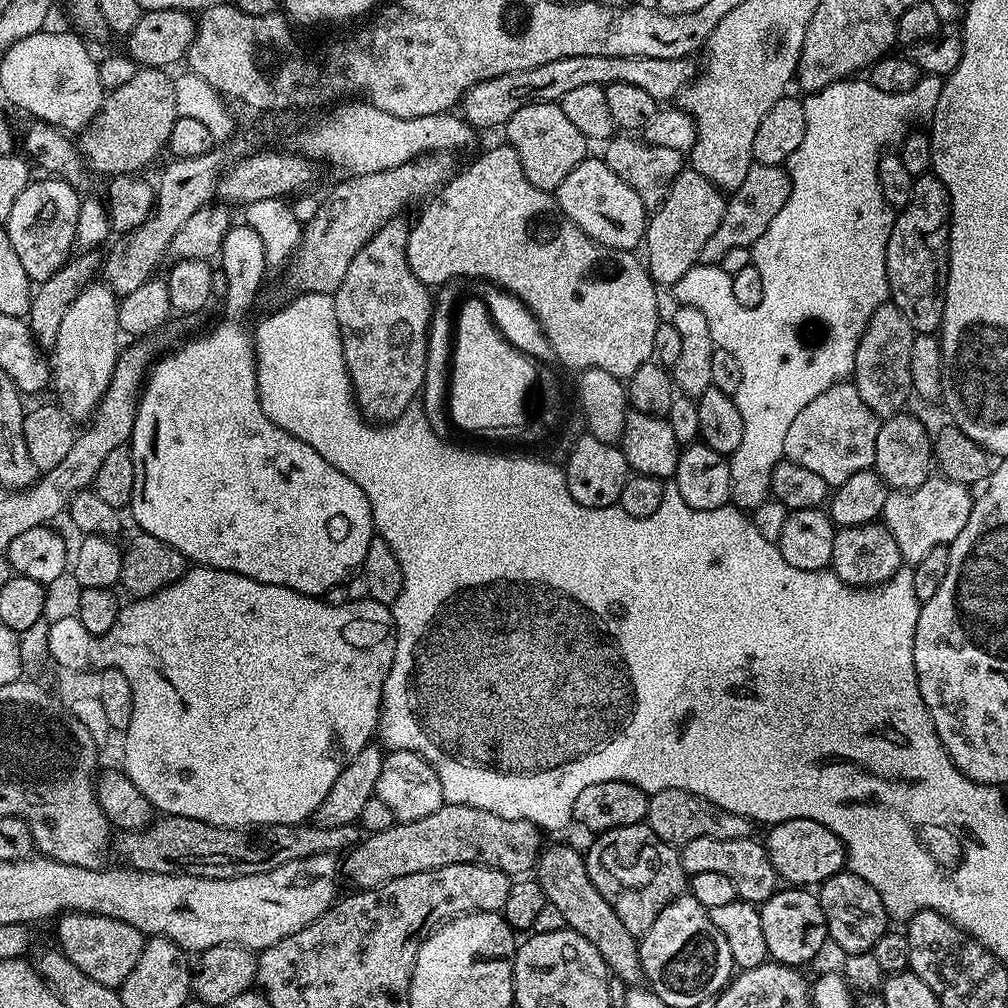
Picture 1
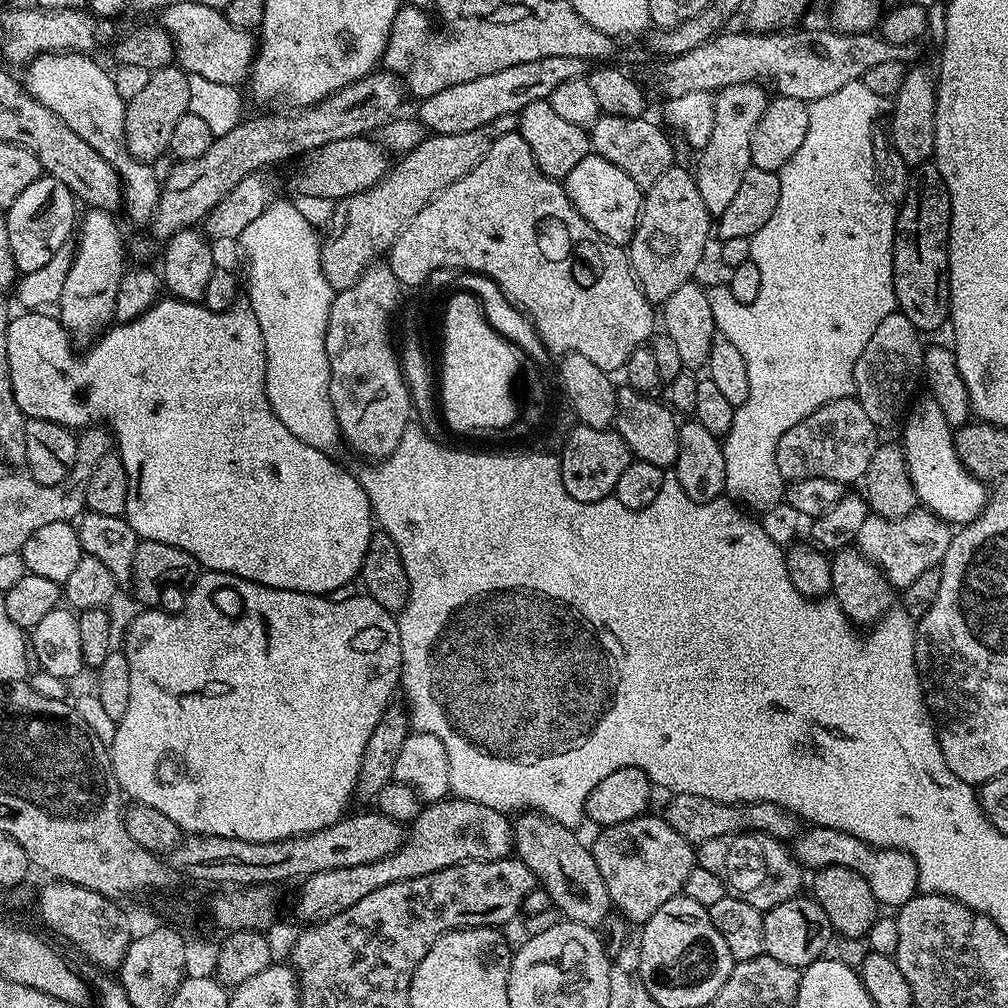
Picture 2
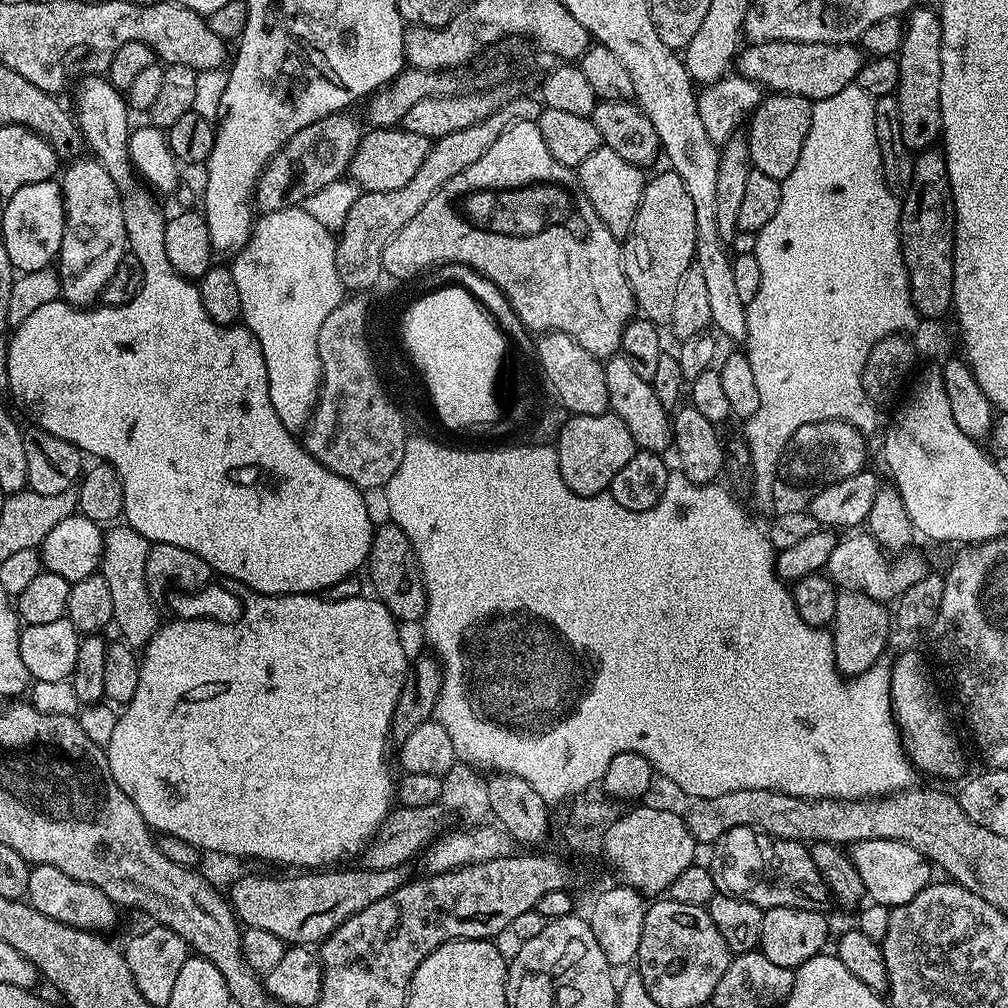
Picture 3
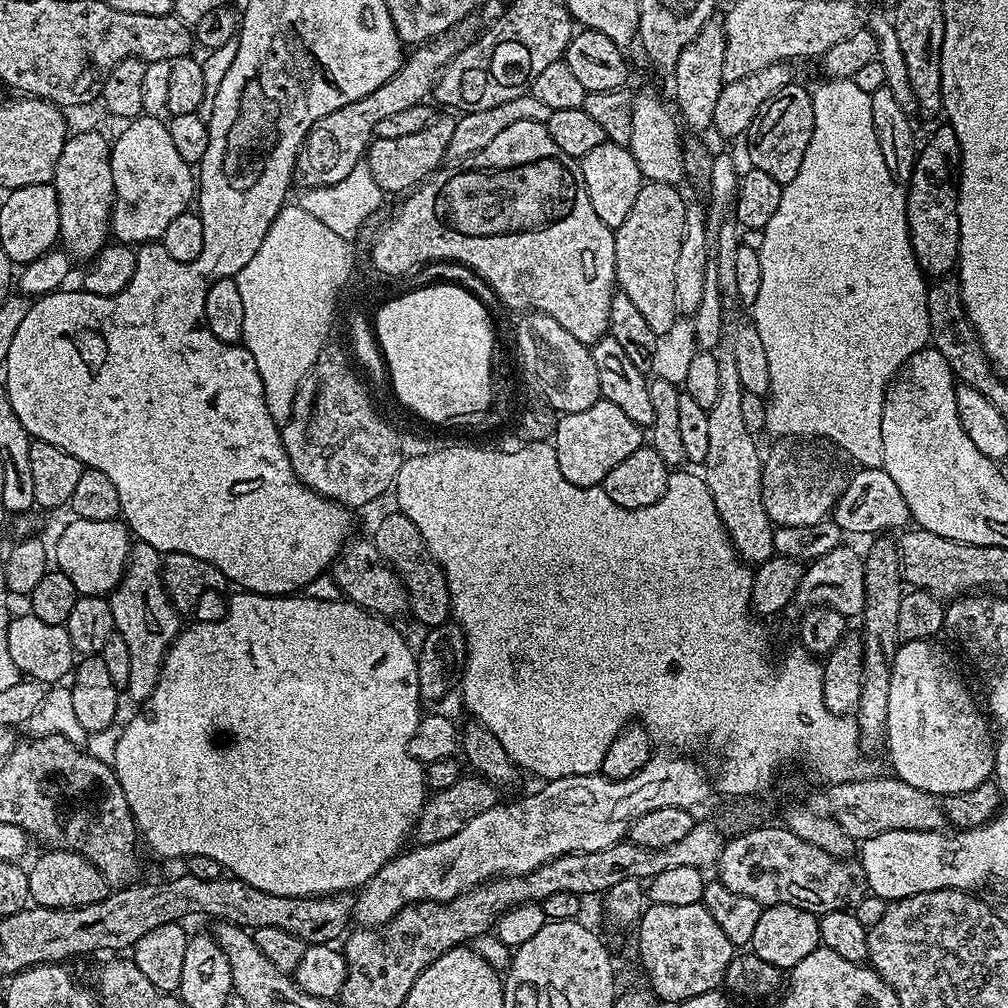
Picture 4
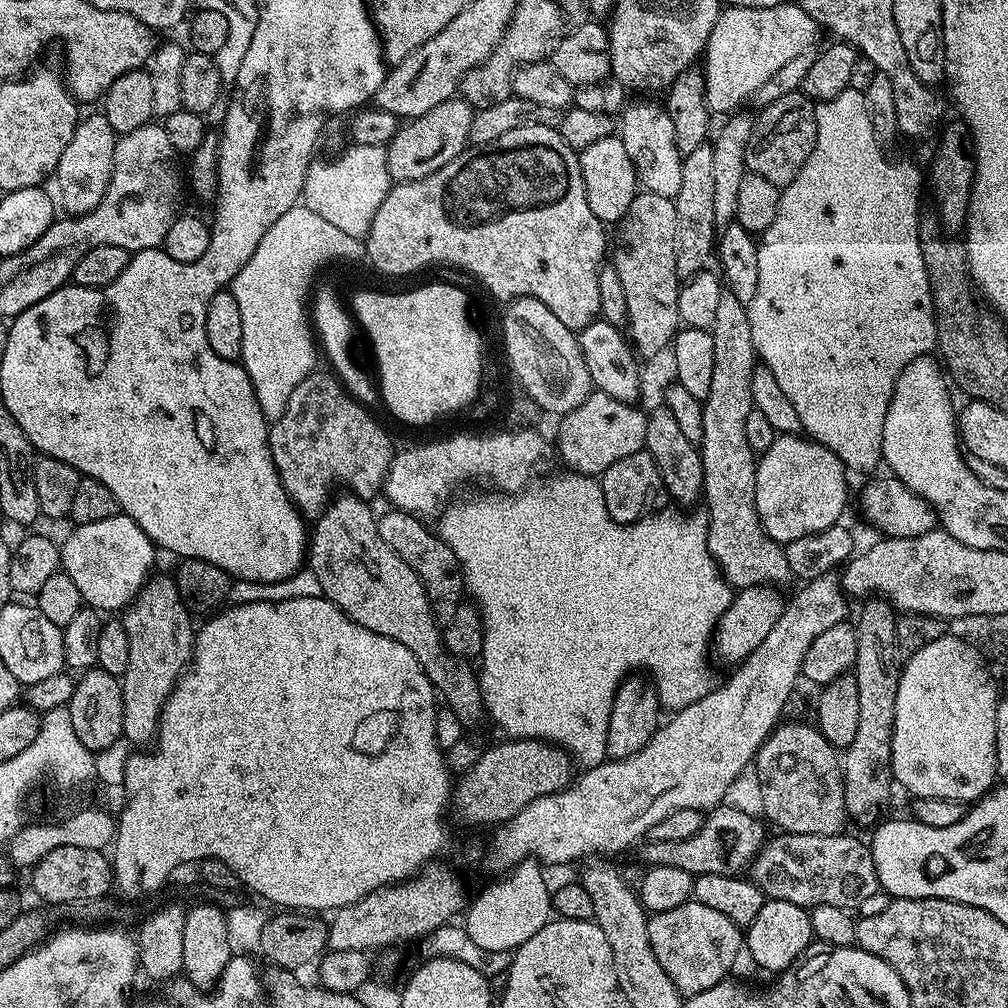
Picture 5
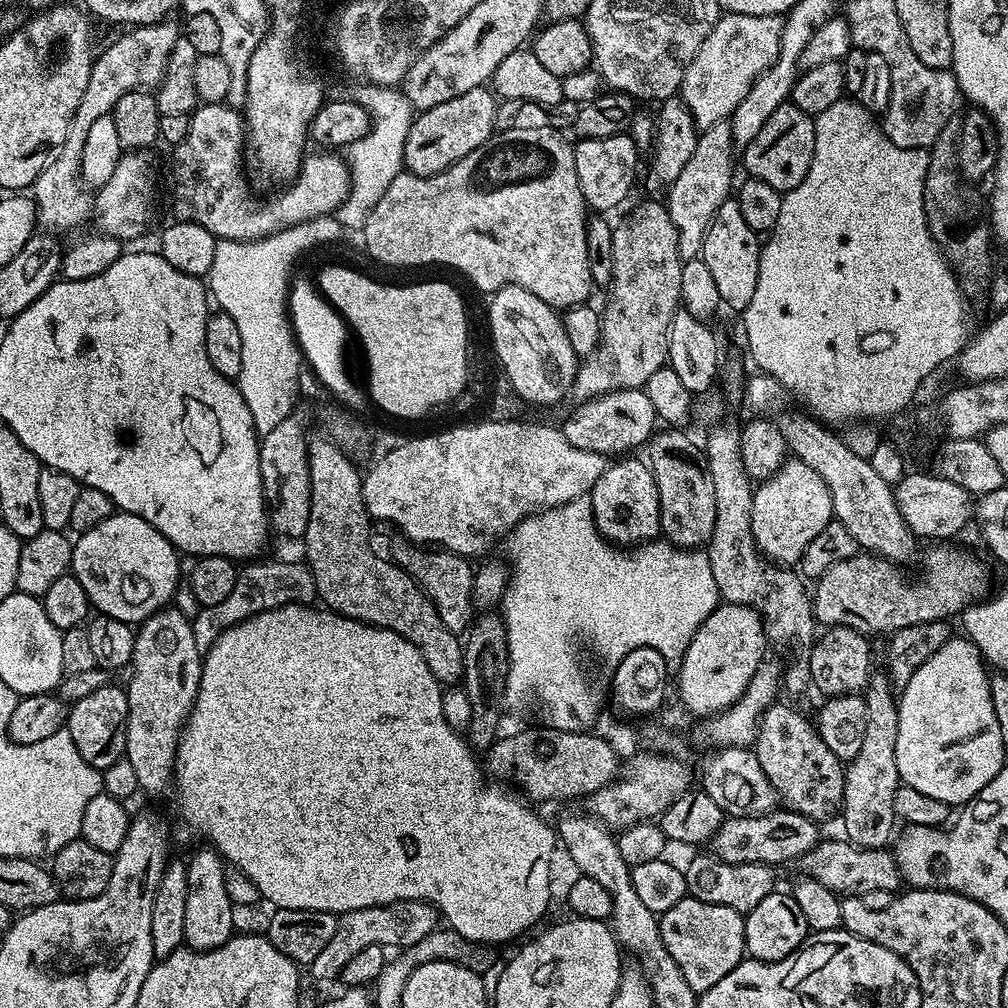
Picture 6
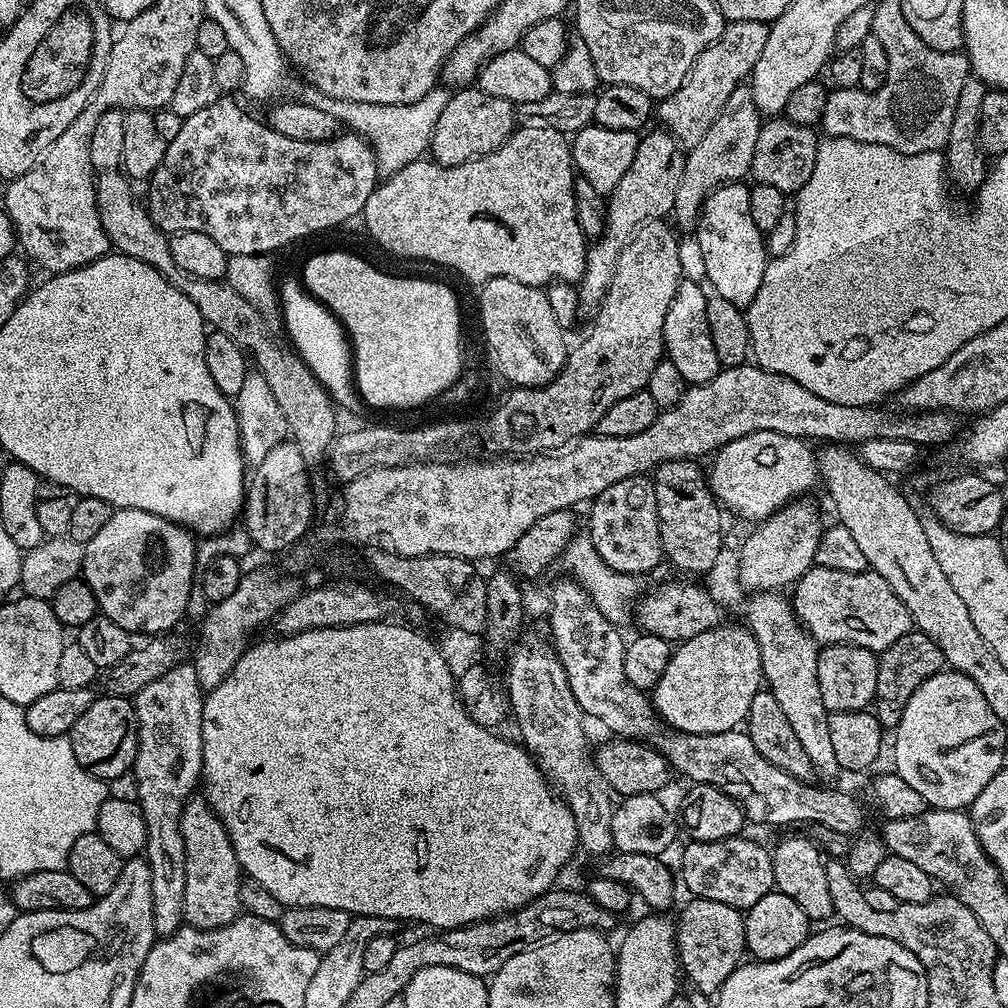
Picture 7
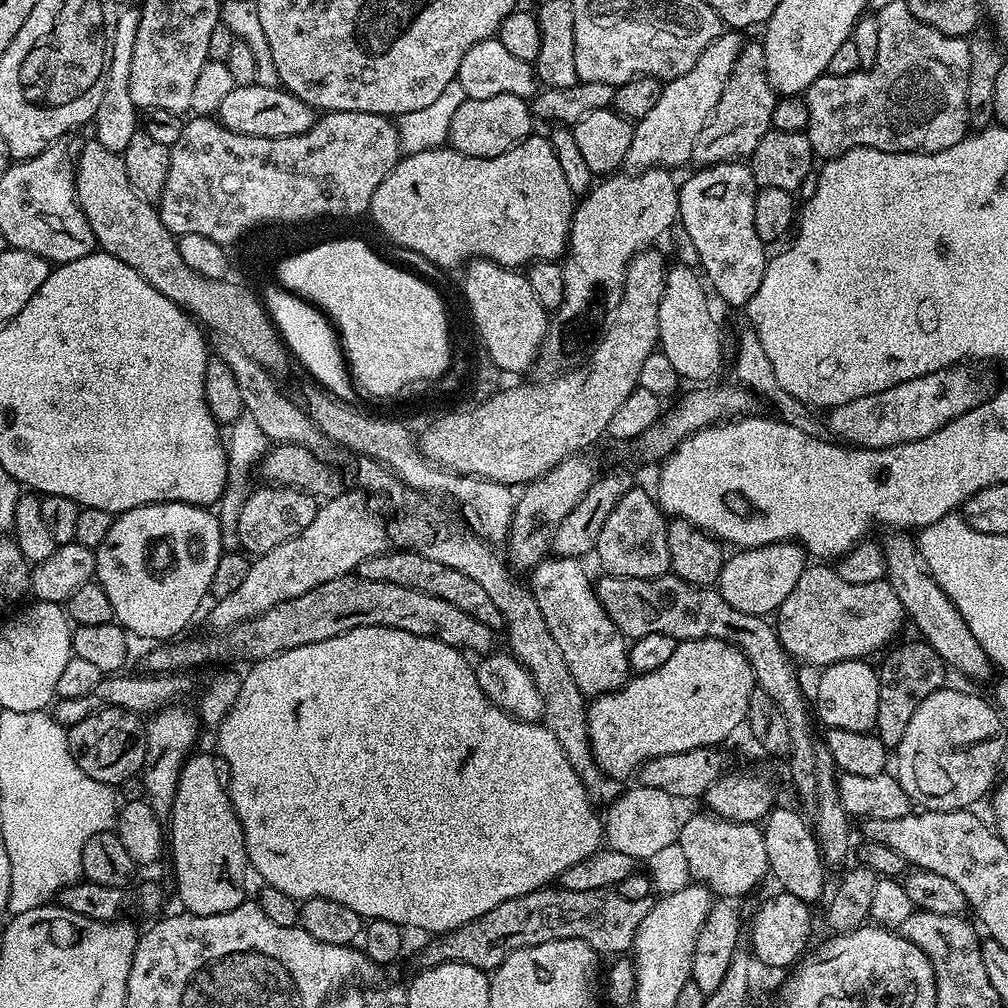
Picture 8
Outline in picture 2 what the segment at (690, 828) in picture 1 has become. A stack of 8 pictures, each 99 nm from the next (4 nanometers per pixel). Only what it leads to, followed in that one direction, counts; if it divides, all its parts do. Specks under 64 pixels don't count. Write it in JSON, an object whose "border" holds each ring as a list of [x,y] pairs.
{"border":[[[675,793],[672,801],[662,809],[664,821],[682,838],[686,838],[693,846],[705,844],[710,838],[719,836],[735,836],[737,832],[761,832],[773,836],[775,840],[788,842],[801,831],[802,824],[796,813],[778,807],[765,800],[755,800],[749,804],[723,804],[710,798],[702,798],[698,794]]]}

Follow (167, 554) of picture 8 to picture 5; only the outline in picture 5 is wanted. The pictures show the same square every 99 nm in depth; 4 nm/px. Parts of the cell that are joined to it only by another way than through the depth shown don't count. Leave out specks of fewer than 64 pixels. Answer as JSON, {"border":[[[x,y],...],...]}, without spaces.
{"border":[[[123,514],[77,524],[71,530],[73,532],[62,540],[60,563],[62,571],[78,586],[85,605],[101,613],[108,612],[104,614],[127,609],[153,575],[152,563],[158,555],[156,545],[138,522]]]}

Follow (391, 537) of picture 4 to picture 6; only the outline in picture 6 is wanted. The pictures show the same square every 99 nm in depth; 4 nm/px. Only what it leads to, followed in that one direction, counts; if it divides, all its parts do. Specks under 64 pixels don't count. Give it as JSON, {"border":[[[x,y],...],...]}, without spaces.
{"border":[[[400,538],[396,544],[395,563],[416,579],[417,584],[434,602],[438,614],[442,614],[442,622],[457,634],[463,633],[473,623],[474,609],[472,607],[472,574],[473,565],[465,557],[447,550],[429,550],[417,546],[407,538]]]}

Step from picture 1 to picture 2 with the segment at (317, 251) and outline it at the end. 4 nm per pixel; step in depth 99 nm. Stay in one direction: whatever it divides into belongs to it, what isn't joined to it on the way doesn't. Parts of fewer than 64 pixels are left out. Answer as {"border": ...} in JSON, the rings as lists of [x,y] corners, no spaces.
{"border":[[[506,114],[478,130],[466,130],[466,134],[425,135],[421,144],[403,153],[397,159],[400,161],[397,164],[395,161],[374,187],[335,201],[332,220],[320,246],[322,274],[326,274],[333,293],[354,286],[364,271],[387,253],[418,210],[446,190],[446,186],[458,182],[458,178],[466,178],[466,174],[490,154],[490,146],[494,146],[502,134],[510,134],[519,127],[519,115]]]}

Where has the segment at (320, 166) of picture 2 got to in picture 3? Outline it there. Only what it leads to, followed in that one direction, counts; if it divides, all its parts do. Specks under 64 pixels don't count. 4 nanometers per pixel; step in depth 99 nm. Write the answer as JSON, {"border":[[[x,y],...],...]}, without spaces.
{"border":[[[403,126],[395,128],[372,128],[360,137],[360,145],[348,166],[347,175],[358,189],[366,192],[385,192],[399,190],[406,186],[418,166],[426,162],[426,154],[432,148],[433,141],[422,138],[422,134],[410,134]]]}

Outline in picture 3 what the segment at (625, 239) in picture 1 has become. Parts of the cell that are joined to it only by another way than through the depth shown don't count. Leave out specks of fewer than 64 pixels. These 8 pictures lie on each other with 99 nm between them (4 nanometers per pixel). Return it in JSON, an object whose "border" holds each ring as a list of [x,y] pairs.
{"border":[[[601,146],[582,162],[578,169],[580,177],[580,189],[586,194],[590,206],[602,218],[606,230],[614,234],[617,238],[623,238],[630,234],[634,218],[638,214],[638,206],[642,202],[642,194],[646,183],[645,169],[638,164],[626,162],[614,150]]]}

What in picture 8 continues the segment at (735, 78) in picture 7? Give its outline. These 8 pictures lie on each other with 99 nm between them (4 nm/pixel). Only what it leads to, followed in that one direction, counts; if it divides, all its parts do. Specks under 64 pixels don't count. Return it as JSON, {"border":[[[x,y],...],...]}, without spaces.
{"border":[[[724,30],[702,54],[698,54],[698,62],[686,70],[678,78],[667,81],[660,89],[658,103],[646,114],[646,118],[635,121],[632,130],[630,150],[626,154],[623,167],[628,170],[645,168],[667,168],[676,170],[679,164],[688,164],[692,159],[694,142],[698,142],[698,134],[702,134],[702,126],[706,126],[708,115],[718,106],[718,98],[722,98],[722,90],[726,90],[726,82],[734,70],[734,62],[738,62],[738,54],[744,49],[746,40],[736,30]]]}

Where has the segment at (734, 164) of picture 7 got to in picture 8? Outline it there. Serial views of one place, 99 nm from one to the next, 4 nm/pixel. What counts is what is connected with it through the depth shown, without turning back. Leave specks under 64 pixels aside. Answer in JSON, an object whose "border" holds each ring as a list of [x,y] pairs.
{"border":[[[745,43],[744,49],[738,54],[738,62],[734,62],[726,90],[722,90],[722,98],[718,98],[718,106],[714,106],[706,126],[702,126],[702,134],[698,134],[698,142],[694,142],[691,163],[707,166],[747,161],[758,142],[762,142],[764,135],[772,128],[777,99],[778,93],[770,86],[766,74],[763,43]]]}

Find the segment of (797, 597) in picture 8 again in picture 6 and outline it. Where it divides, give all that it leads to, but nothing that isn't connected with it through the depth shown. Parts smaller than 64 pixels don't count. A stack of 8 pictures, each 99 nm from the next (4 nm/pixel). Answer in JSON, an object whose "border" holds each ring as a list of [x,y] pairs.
{"border":[[[932,546],[924,556],[924,569],[916,581],[907,580],[899,572],[893,561],[875,554],[857,554],[854,558],[846,558],[846,562],[838,562],[826,570],[816,581],[816,592],[811,597],[814,615],[821,625],[838,628],[853,628],[865,634],[885,632],[891,634],[898,628],[914,626],[918,622],[931,620],[948,620],[952,616],[959,617],[970,604],[977,603],[989,595],[988,568],[972,552],[963,552],[952,546]]]}

